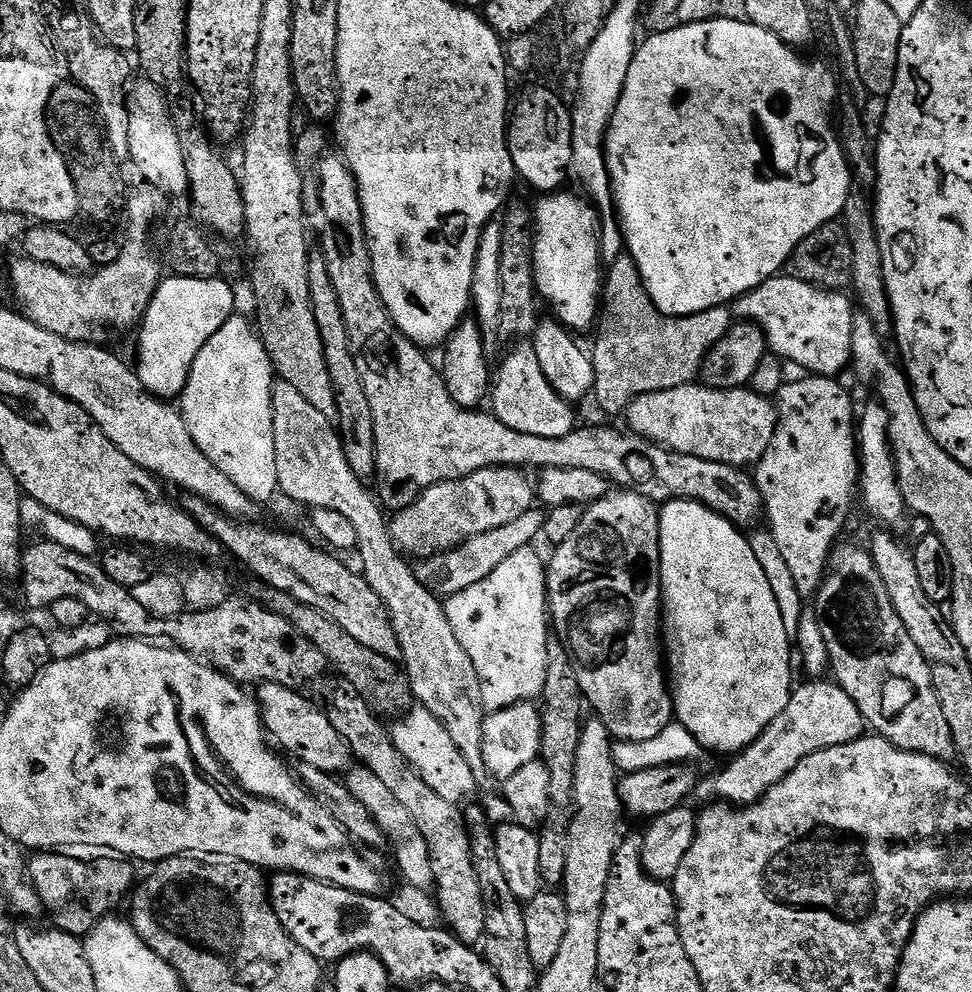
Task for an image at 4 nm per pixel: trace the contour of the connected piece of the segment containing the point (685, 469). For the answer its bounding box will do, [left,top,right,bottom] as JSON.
[318,155,764,530]

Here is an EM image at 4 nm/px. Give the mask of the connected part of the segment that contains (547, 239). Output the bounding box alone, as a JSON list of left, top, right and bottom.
[533,192,604,332]

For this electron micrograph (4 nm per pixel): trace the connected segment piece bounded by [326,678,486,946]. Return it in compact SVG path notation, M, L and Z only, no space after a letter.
M341 678L336 682L328 692L328 704L326 703L326 713L334 730L342 734L353 757L363 767L369 768L394 793L394 798L402 802L403 808L410 813L410 818L414 818L422 838L426 838L426 846L430 850L430 866L434 870L434 893L436 892L436 900L440 903L440 912L444 915L443 923L464 944L479 945L485 937L486 918L482 906L482 890L478 890L478 878L474 878L468 829L464 827L461 809L446 802L446 798L441 798L435 790L426 786L426 782L422 782L422 778L412 769L412 764L402 758L392 742L385 721L372 712L366 698L358 694L350 682Z

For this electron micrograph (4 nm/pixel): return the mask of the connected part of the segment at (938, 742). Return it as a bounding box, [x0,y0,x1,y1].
[814,547,956,762]

